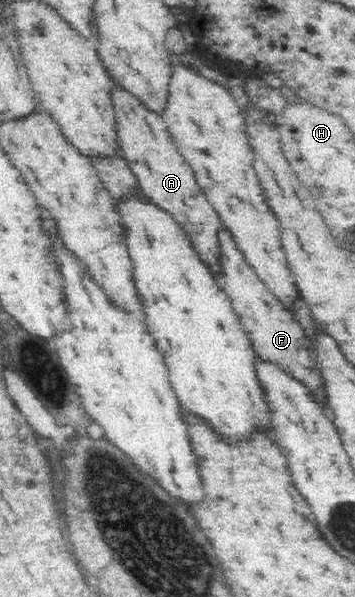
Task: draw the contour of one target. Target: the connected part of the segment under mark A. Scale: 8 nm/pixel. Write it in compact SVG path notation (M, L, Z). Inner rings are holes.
M111 77L111 97L115 107L115 129L117 129L117 143L123 149L125 159L141 159L141 161L129 161L129 167L133 169L135 177L139 179L139 185L143 187L145 195L159 207L168 211L177 221L181 217L181 225L189 231L189 237L193 239L192 245L197 247L197 253L205 263L212 267L211 263L217 261L217 227L221 227L221 221L213 207L203 199L203 191L197 185L195 173L185 161L185 157L175 147L169 133L165 133L163 119L147 109L137 97L133 97L127 89L123 89L115 77Z

